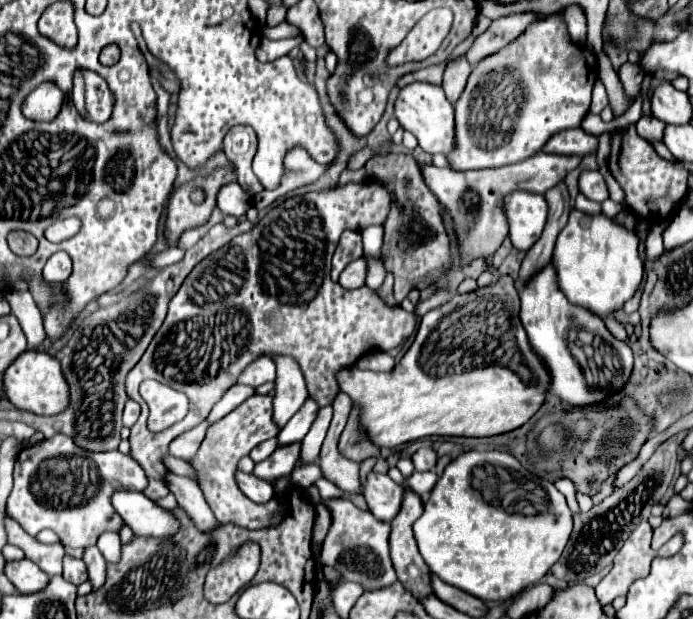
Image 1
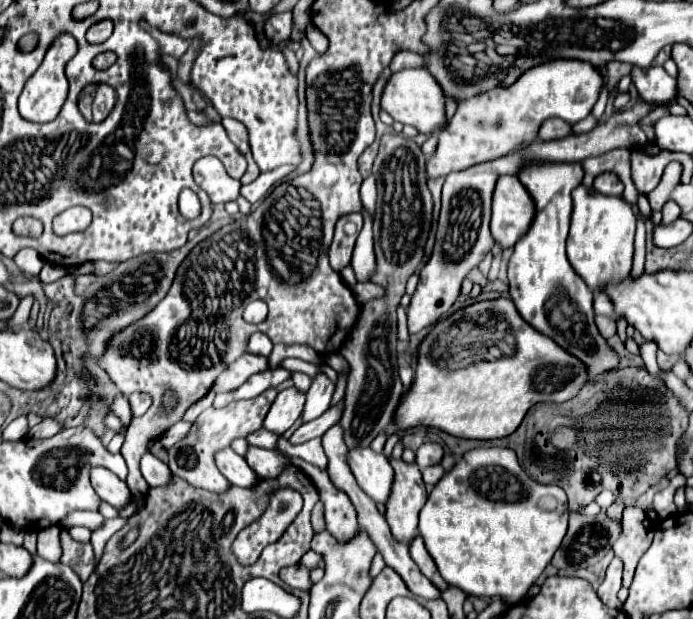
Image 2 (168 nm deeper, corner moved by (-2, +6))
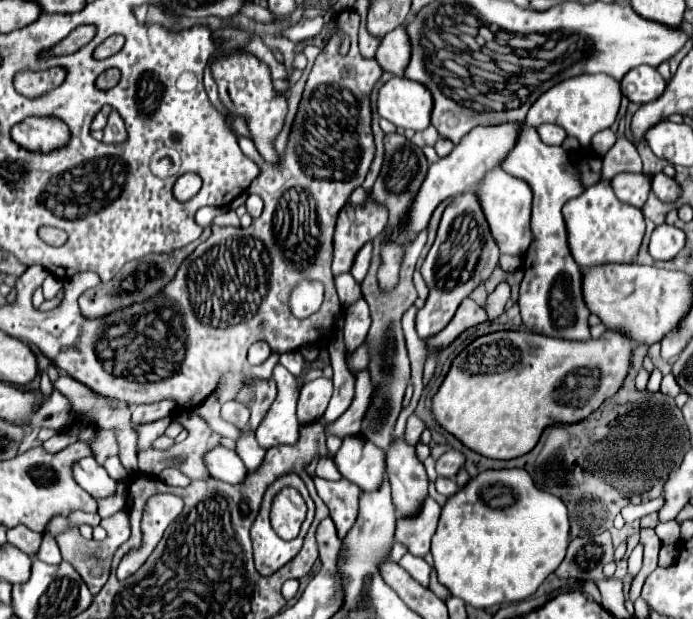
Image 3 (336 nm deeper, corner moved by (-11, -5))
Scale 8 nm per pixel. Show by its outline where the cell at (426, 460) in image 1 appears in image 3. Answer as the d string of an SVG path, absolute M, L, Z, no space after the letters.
M449 449L437 459L437 473L439 477L455 477L457 471L463 467L465 455L457 449Z

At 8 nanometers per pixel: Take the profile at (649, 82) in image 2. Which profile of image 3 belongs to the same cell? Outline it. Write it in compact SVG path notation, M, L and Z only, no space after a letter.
M635 67L621 79L621 93L633 103L655 101L665 91L665 79L655 67Z

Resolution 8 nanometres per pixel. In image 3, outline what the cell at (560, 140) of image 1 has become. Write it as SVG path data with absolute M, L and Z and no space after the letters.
M547 123L539 125L537 133L539 133L539 137L541 137L541 141L545 145L561 145L565 141L565 137L567 137L565 131L559 125L547 125Z

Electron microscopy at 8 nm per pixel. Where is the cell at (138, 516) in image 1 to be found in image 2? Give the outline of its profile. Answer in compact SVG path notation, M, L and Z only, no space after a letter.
M94 468L94 472L90 472L90 480L92 480L96 494L104 502L112 504L114 508L120 510L132 502L132 492L130 492L128 484L122 482L118 476L114 476L110 470Z

